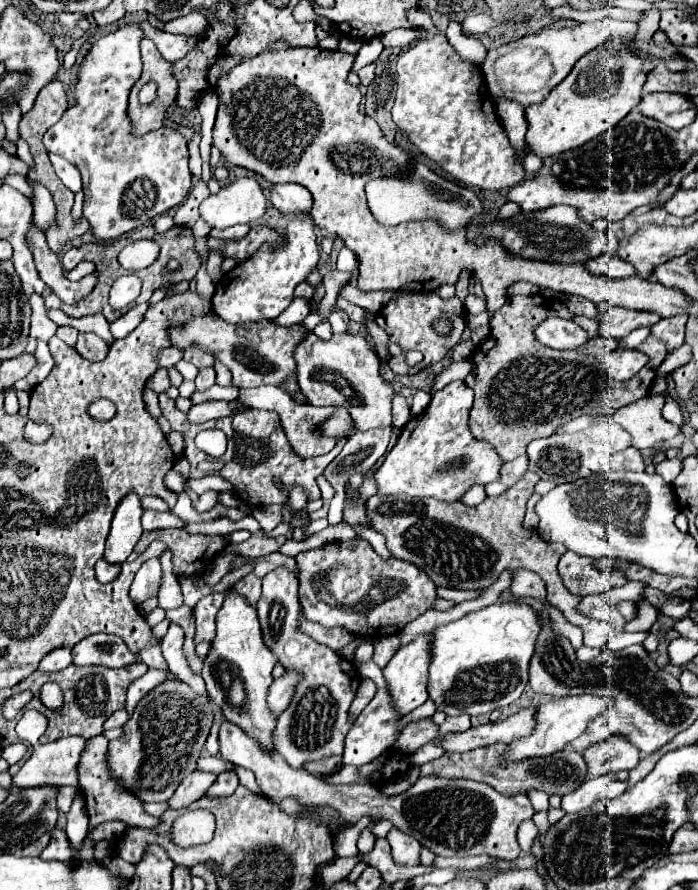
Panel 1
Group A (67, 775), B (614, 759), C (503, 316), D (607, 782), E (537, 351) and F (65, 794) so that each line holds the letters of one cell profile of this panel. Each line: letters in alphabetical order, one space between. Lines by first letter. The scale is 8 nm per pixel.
A
B
C E
D
F

